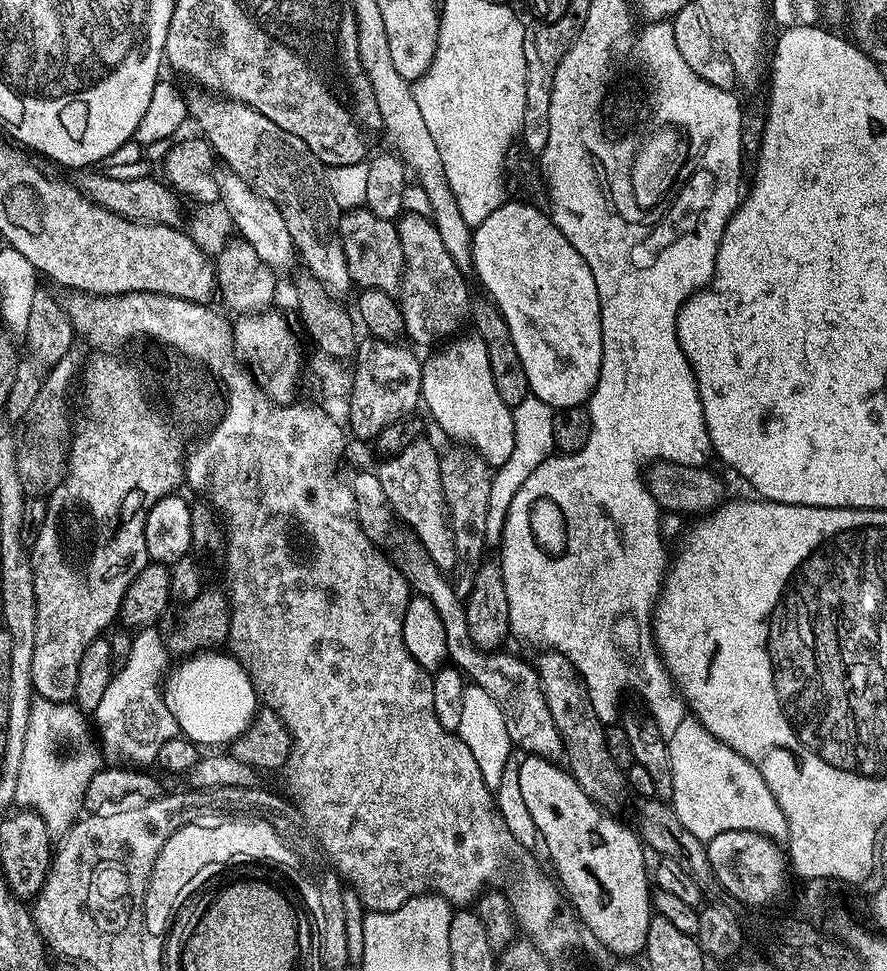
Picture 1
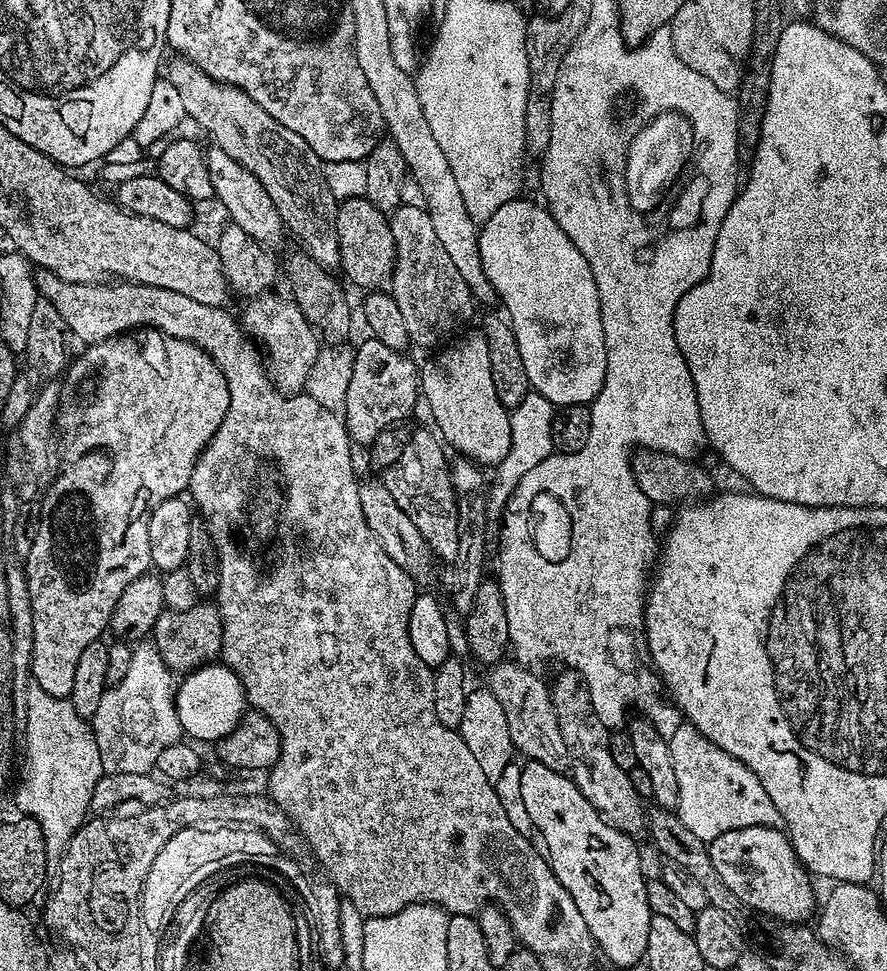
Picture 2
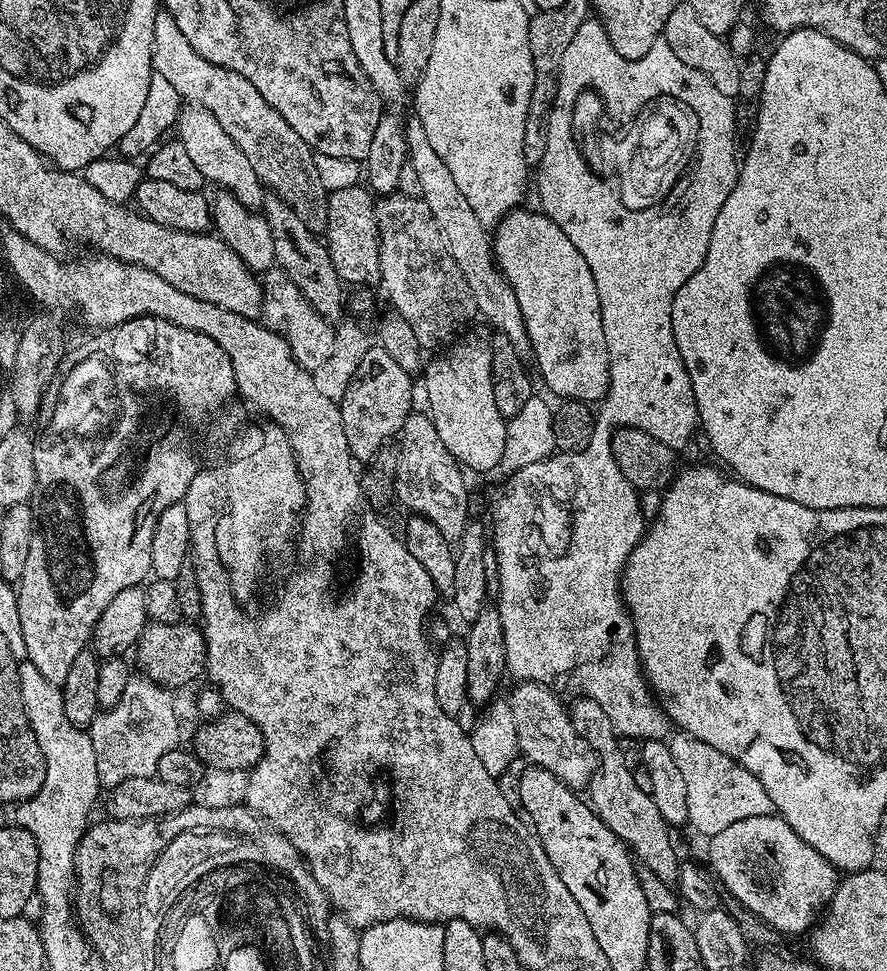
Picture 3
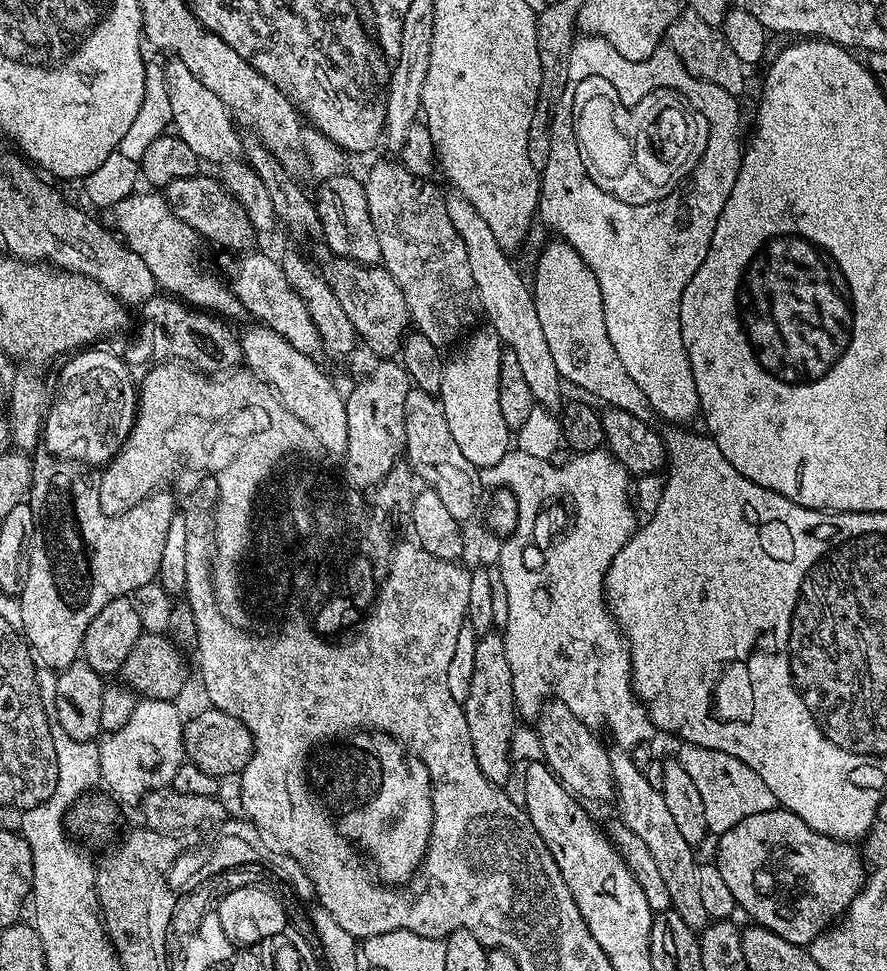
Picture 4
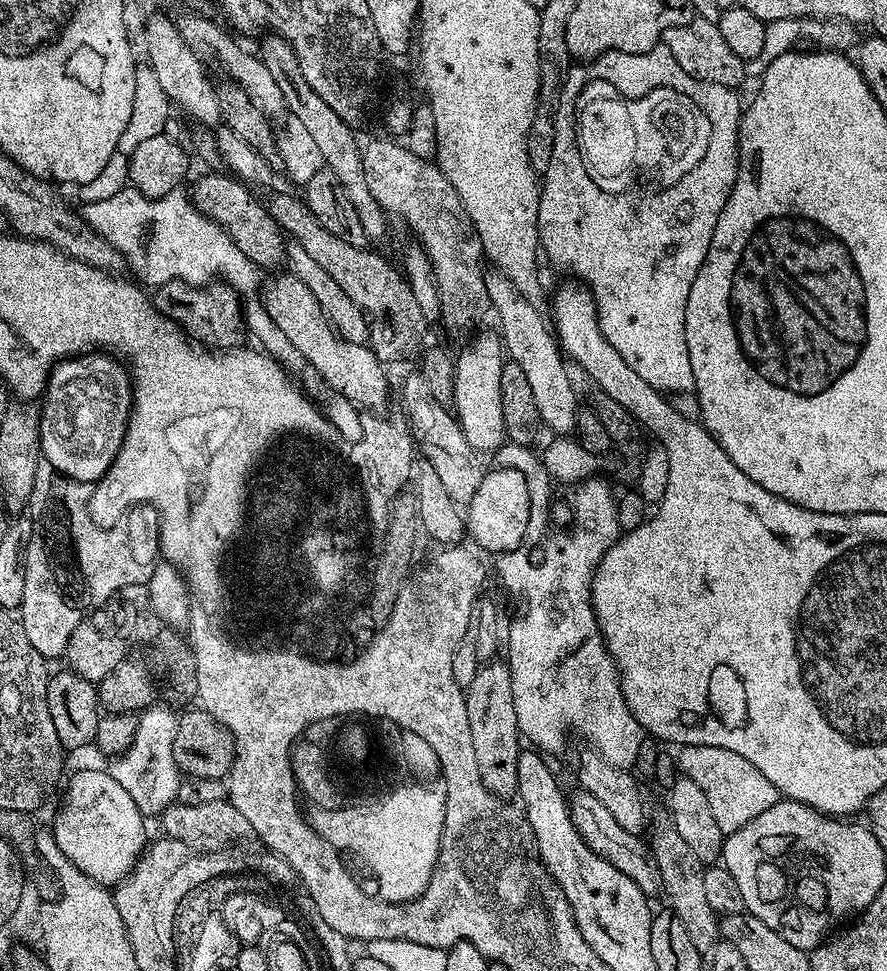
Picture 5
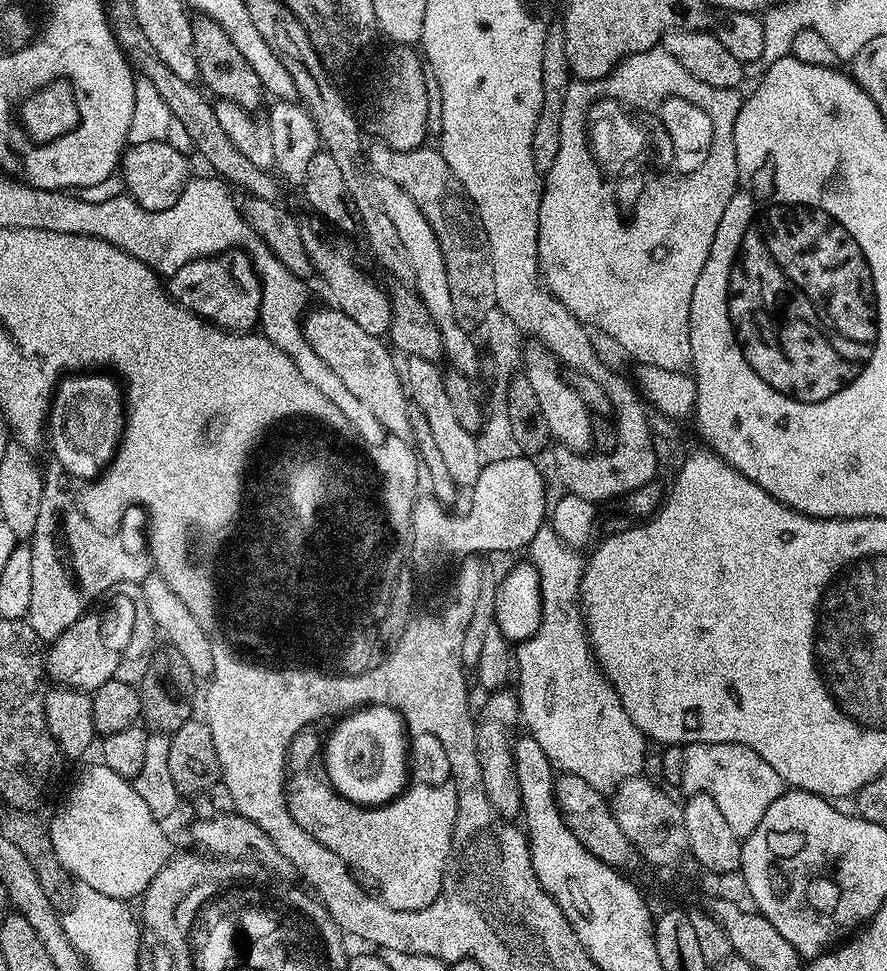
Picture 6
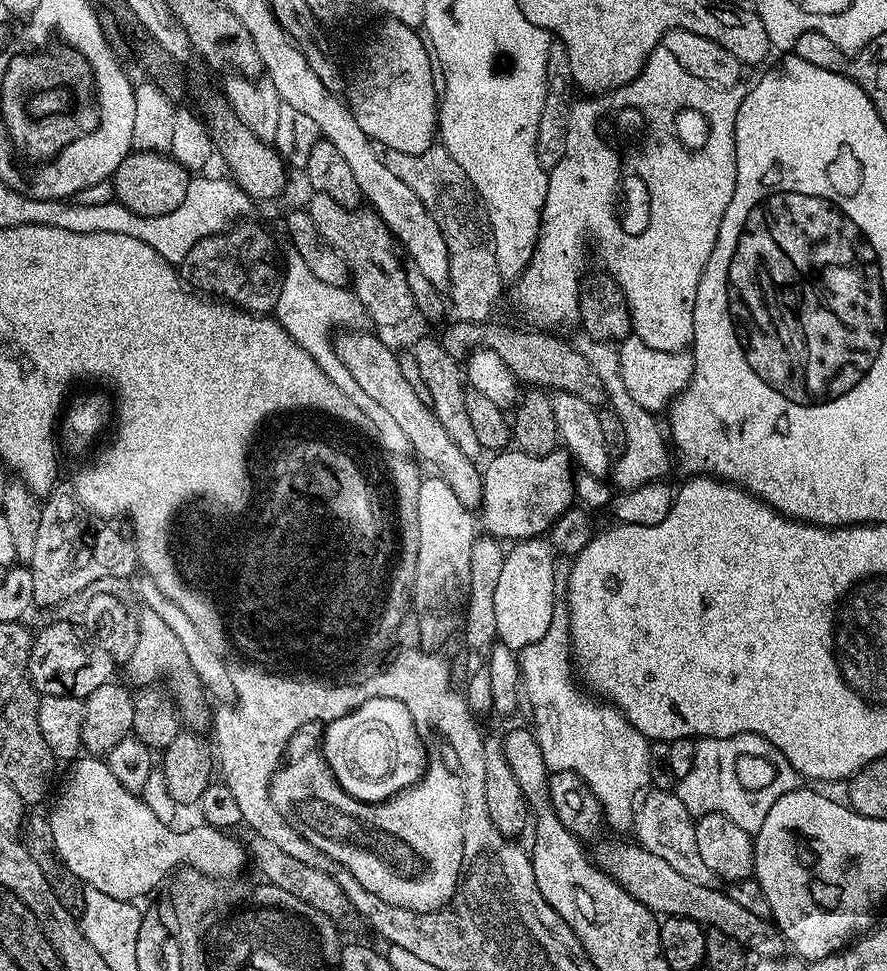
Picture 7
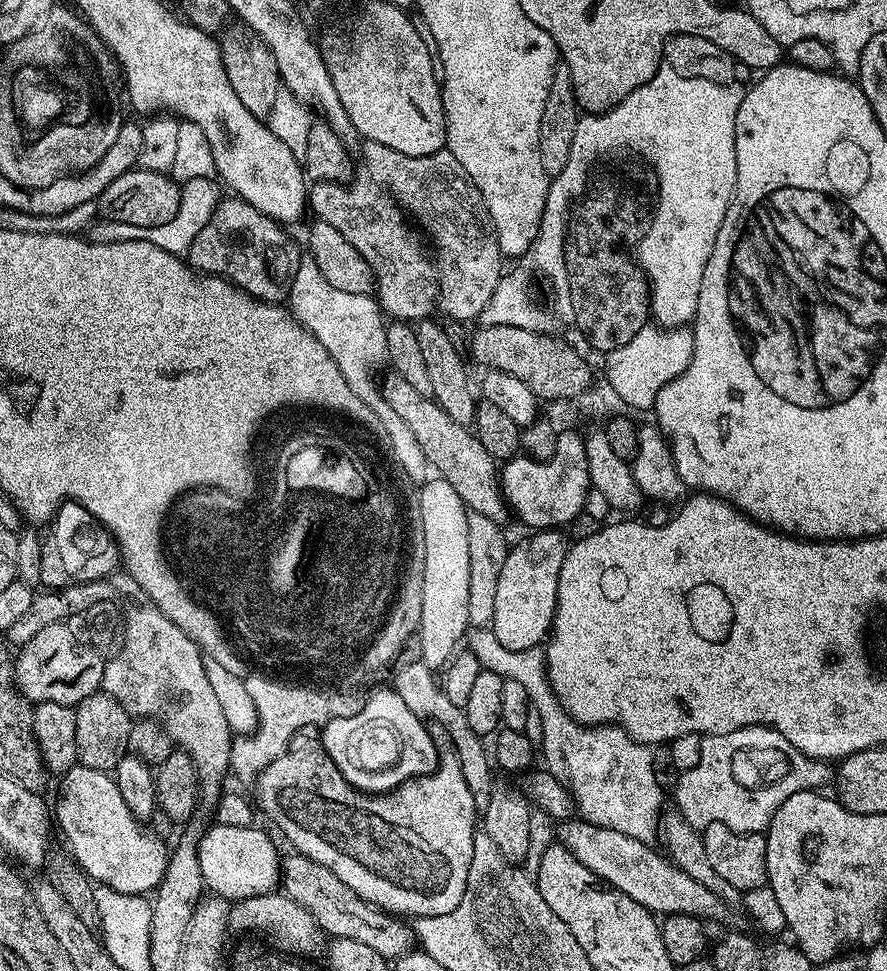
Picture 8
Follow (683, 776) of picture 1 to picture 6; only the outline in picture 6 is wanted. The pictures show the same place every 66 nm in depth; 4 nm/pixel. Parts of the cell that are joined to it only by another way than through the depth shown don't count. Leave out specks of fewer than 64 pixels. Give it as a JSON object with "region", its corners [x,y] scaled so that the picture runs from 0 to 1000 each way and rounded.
{"region":[[[777,766],[771,770],[773,797],[770,811],[780,816],[795,816],[805,822],[805,830],[814,834],[814,842],[832,862],[844,861],[859,847],[859,838],[868,834],[886,808],[873,789],[868,789],[850,772],[835,766]]]}

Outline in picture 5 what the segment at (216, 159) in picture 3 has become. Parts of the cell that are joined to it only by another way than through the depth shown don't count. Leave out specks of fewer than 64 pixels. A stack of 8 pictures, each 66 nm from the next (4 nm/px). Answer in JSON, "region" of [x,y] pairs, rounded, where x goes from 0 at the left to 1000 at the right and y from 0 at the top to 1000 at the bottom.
{"region":[[[171,21],[167,25],[167,62],[166,65],[174,72],[183,93],[187,93],[191,104],[198,107],[225,130],[249,127],[248,101],[245,88],[239,88],[234,74],[224,57],[216,53],[216,46],[205,39],[200,24],[195,21]]]}

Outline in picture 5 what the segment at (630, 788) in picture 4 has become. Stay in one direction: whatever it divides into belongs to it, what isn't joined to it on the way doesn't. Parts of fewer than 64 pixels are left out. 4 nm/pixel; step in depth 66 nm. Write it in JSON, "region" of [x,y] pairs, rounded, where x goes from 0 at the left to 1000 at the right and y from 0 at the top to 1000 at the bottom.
{"region":[[[749,847],[736,855],[733,872],[745,894],[749,909],[747,922],[758,926],[755,938],[769,949],[769,954],[773,954],[778,967],[782,969],[782,975],[790,982],[799,980],[814,965],[809,941],[800,937],[800,929],[796,929],[795,915],[791,909],[795,891],[789,889],[782,875],[778,875],[778,871],[769,867],[769,859],[764,859],[764,855],[755,847]]]}

